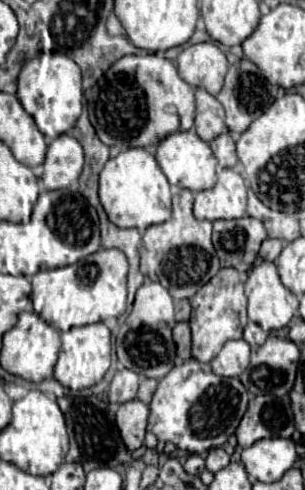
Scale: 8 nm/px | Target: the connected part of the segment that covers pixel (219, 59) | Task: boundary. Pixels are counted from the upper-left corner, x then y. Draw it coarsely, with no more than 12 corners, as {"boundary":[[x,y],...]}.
{"boundary":[[215,43],[187,45],[179,75],[217,95],[227,73]]}

